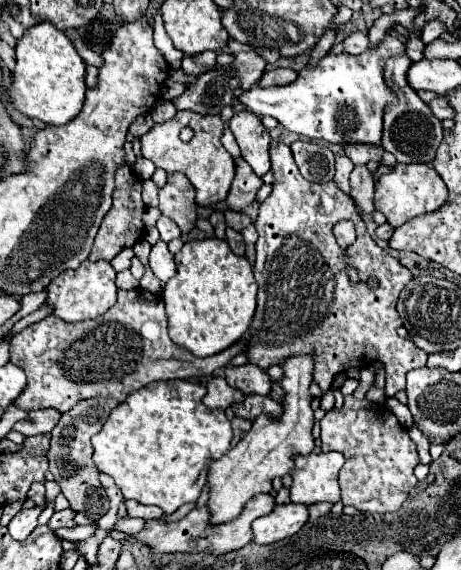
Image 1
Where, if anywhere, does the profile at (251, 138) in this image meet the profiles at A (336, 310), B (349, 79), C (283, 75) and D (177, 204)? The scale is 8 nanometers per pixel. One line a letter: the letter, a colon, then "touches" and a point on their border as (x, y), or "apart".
A: touches (269, 156)
B: touches (254, 113)
C: apart
D: apart

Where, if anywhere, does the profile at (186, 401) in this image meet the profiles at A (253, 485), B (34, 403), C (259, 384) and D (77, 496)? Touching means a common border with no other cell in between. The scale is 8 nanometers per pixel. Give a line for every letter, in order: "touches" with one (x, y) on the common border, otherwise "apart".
A: touches (213, 458)
B: touches (150, 384)
C: apart
D: touches (95, 434)

